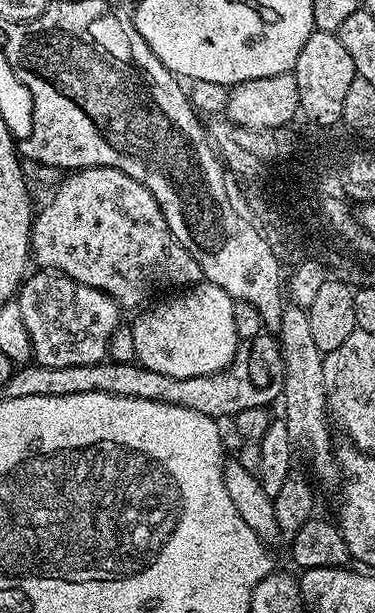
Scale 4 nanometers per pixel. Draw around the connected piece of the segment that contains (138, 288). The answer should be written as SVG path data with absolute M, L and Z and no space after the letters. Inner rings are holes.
M85 167L62 177L59 188L40 211L38 208L31 225L31 253L40 268L59 272L81 285L100 290L123 309L142 308L156 298L154 295L158 291L187 289L204 282L201 265L197 265L195 258L175 240L165 221L165 213L161 213L153 193L149 193L145 185L112 167Z

